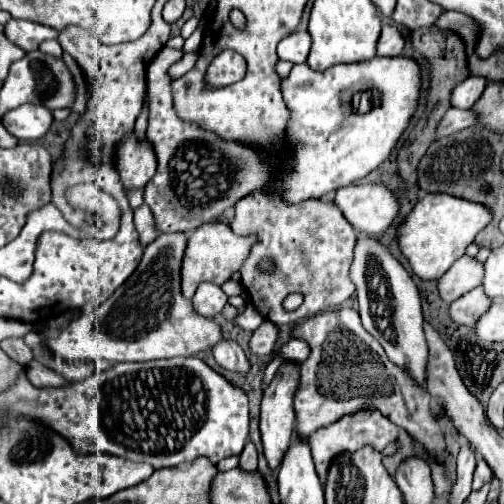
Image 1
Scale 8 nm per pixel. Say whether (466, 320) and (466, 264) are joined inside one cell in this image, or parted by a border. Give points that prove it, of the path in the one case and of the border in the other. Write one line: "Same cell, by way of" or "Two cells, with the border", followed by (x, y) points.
Two cells, with the border (448, 305), (451, 304), (451, 302), (457, 300), (457, 298), (463, 296), (463, 294), (469, 292), (469, 290), (481, 286)

